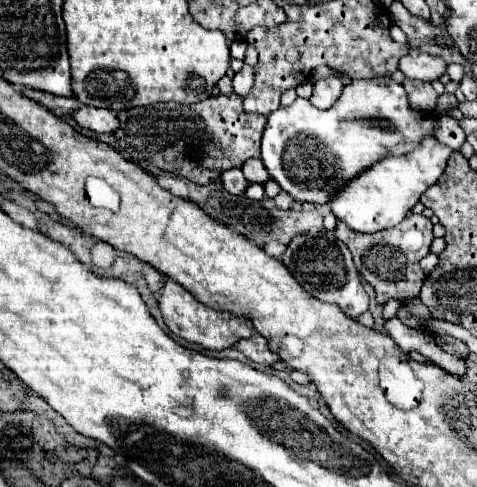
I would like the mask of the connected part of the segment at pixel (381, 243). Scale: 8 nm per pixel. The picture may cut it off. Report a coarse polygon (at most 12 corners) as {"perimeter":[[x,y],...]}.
{"perimeter":[[337,222],[377,302],[419,296],[433,224],[359,234]]}

